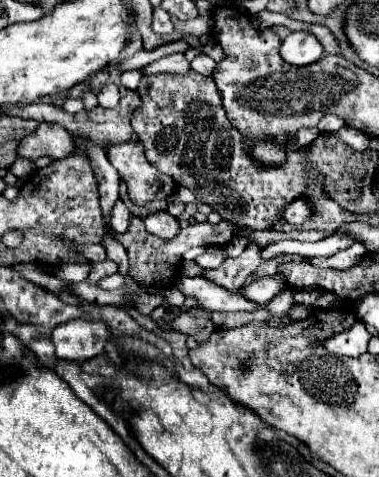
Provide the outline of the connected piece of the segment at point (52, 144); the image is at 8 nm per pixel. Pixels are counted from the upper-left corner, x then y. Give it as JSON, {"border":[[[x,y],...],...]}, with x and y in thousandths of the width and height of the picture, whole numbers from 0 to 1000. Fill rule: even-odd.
{"border":[[[103,260],[103,268],[71,281],[50,298],[45,327],[92,340],[108,327],[129,327],[135,335],[161,335],[193,319],[193,298],[182,277],[156,260]]]}

